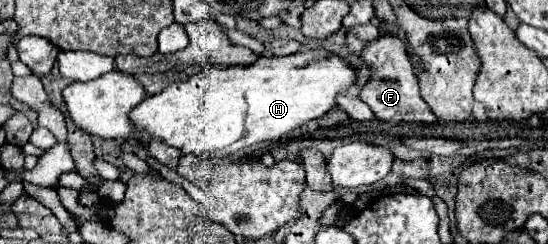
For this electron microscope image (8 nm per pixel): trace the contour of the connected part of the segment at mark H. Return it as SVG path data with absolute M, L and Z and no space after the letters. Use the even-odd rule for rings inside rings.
M300 50L290 56L262 54L252 64L240 64L232 68L204 68L200 74L194 74L184 82L170 84L160 94L148 96L142 104L138 104L132 110L132 122L136 126L138 140L144 136L160 138L184 154L196 154L204 160L214 160L240 152L246 146L278 142L284 134L322 118L336 106L338 94L354 86L356 80L358 70L352 68L342 56L336 56L328 50Z

